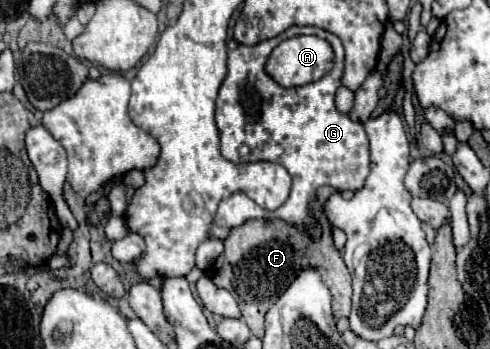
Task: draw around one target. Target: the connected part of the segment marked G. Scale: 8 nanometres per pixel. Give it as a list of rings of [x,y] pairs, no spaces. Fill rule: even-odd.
[[[289,27],[279,37],[271,37],[267,41],[261,41],[259,45],[239,45],[237,49],[227,53],[227,75],[225,75],[219,95],[217,95],[217,115],[215,115],[215,123],[217,123],[217,129],[221,135],[221,153],[231,163],[249,163],[249,161],[279,163],[289,171],[289,175],[293,179],[293,187],[291,187],[287,201],[275,211],[267,211],[267,209],[259,207],[245,193],[233,193],[231,197],[227,197],[225,201],[219,203],[217,215],[211,225],[211,237],[225,239],[233,227],[243,225],[249,219],[275,219],[277,217],[277,219],[283,219],[285,223],[297,227],[299,231],[309,233],[313,239],[319,239],[321,225],[311,211],[311,201],[315,199],[315,191],[321,185],[333,185],[339,191],[345,191],[345,189],[359,191],[365,185],[365,179],[369,173],[369,139],[365,135],[363,123],[349,119],[347,113],[341,113],[335,107],[335,91],[339,89],[341,77],[343,77],[343,59],[345,59],[345,53],[343,53],[343,45],[341,45],[339,37],[325,29],[319,29],[319,27]],[[295,35],[317,35],[317,37],[327,39],[335,51],[335,67],[333,67],[333,71],[329,71],[323,79],[319,79],[315,83],[287,89],[287,87],[281,87],[279,83],[275,83],[271,75],[267,75],[265,63],[267,63],[267,57],[271,55],[271,51],[281,41],[295,37]]]

